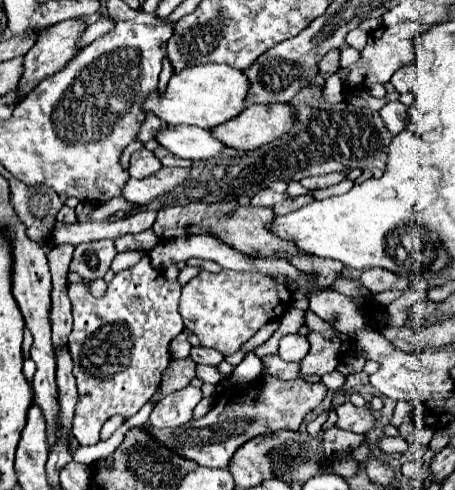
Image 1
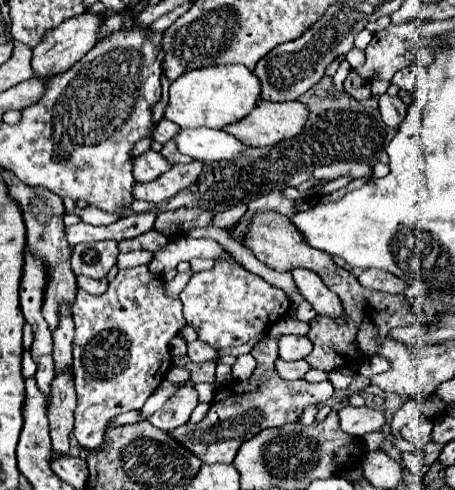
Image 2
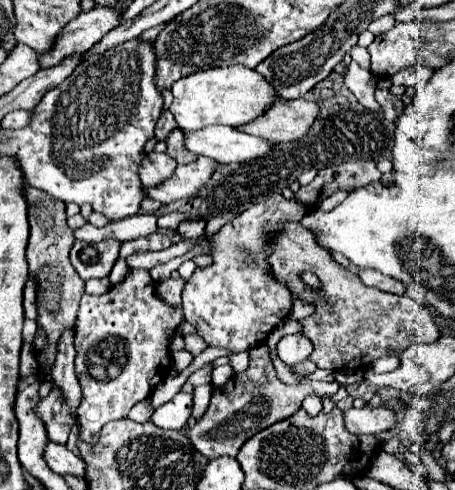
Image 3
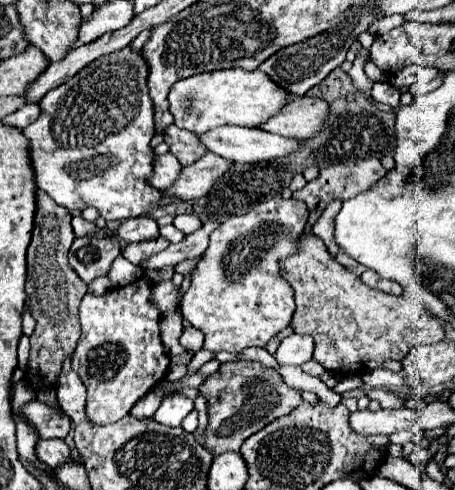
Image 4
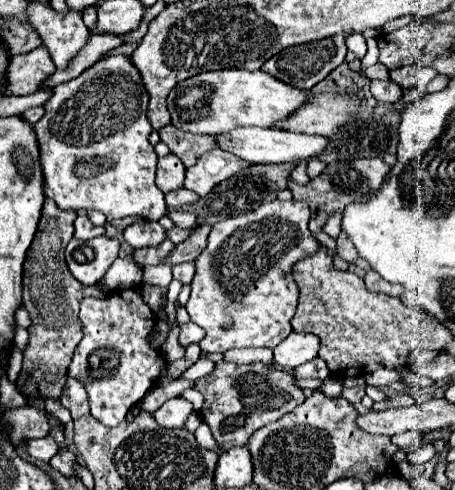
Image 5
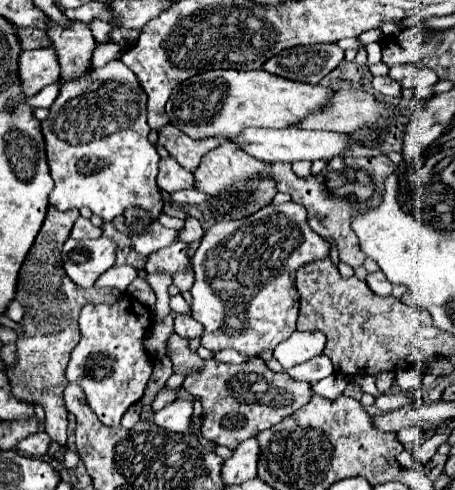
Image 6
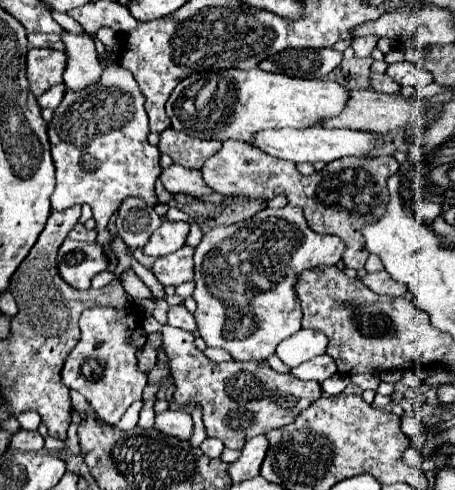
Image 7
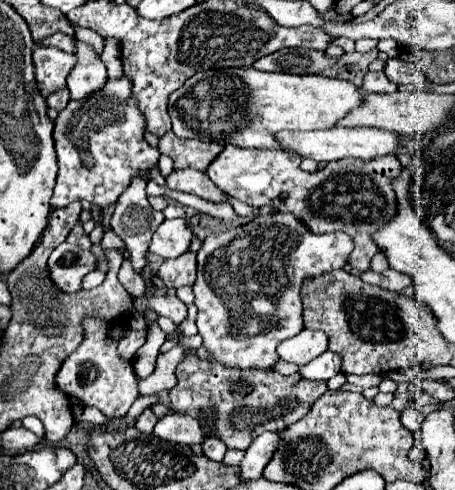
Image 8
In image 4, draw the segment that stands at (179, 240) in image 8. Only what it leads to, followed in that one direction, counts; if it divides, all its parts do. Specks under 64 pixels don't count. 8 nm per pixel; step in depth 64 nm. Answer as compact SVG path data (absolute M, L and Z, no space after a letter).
M140 216L140 218L130 218L120 224L116 230L116 236L122 238L124 242L144 242L144 240L156 240L160 236L158 224L150 216Z

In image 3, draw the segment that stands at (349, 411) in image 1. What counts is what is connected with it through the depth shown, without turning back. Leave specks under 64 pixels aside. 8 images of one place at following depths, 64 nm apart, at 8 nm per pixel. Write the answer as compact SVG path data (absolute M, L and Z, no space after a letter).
M350 408L344 412L346 428L352 434L380 434L400 426L400 416L388 408Z

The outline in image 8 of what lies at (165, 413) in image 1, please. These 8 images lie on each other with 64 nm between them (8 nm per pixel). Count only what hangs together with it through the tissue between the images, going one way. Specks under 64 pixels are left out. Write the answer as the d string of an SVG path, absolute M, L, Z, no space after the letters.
M168 412L164 418L160 418L158 424L154 426L154 436L170 444L182 444L182 446L204 444L200 422L192 416L178 412Z

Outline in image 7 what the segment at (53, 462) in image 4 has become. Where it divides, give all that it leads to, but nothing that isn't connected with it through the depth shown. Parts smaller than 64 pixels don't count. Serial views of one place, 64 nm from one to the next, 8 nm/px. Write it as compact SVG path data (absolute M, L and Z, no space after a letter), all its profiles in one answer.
M18 430L10 438L10 448L22 450L22 452L38 452L44 448L44 440L38 432L28 432L28 430Z

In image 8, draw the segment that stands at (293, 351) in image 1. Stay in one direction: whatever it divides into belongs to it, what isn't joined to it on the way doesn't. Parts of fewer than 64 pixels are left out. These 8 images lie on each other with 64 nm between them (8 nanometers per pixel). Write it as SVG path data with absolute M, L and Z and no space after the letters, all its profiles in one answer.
M302 330L294 338L288 338L280 344L278 356L284 362L304 366L304 364L308 364L310 360L314 360L316 356L320 356L326 350L328 350L328 336L324 332Z

